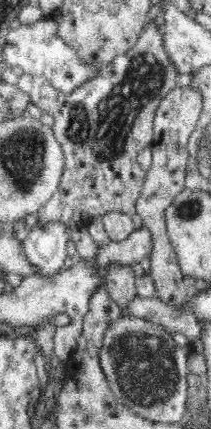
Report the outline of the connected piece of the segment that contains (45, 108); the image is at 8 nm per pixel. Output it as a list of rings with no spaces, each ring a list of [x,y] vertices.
[[[155,22],[143,28],[137,41],[122,55],[101,67],[100,72],[71,95],[61,95],[35,74],[23,73],[16,84],[31,98],[34,111],[49,113],[54,119],[53,129],[65,154],[65,171],[56,192],[35,213],[37,223],[60,223],[69,229],[84,228],[98,215],[121,210],[127,215],[136,213],[146,171],[136,162],[137,154],[153,141],[152,121],[159,102],[175,87],[177,73],[162,46],[161,27]]]

